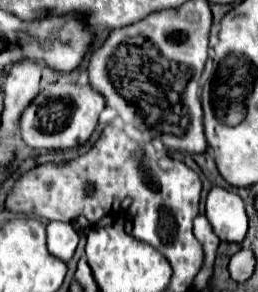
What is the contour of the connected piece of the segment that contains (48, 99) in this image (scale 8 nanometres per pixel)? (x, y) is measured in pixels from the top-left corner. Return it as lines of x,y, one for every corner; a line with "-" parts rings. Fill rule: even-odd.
77,83
53,85
41,91
35,101
25,109
21,117
21,137
29,147
39,149
73,149
83,145
95,131
99,113
105,107
105,99
91,87
81,87

